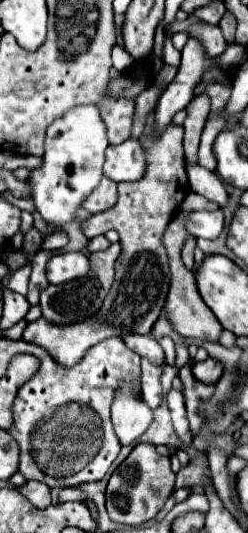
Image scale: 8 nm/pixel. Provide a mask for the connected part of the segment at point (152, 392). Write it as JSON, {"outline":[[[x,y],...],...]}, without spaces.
{"outline":[[[146,358],[142,360],[142,396],[152,410],[156,410],[162,402],[160,370],[156,370],[156,366],[152,366],[152,362],[148,362]]]}

